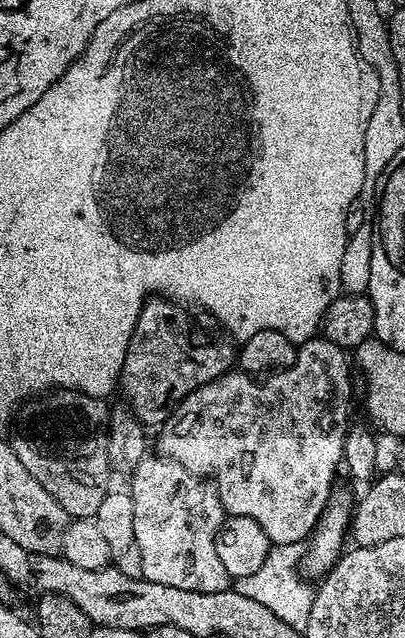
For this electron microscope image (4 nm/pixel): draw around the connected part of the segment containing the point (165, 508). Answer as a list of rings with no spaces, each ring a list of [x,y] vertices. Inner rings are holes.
[[[146,455],[138,465],[132,466],[133,478],[127,491],[135,503],[135,543],[139,543],[141,576],[151,583],[163,583],[166,587],[183,587],[183,591],[214,593],[230,588],[231,578],[223,571],[223,563],[215,551],[215,535],[227,514],[212,481],[187,471],[169,457]]]

